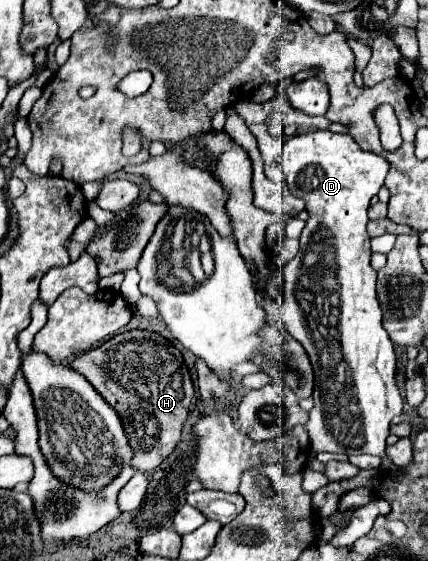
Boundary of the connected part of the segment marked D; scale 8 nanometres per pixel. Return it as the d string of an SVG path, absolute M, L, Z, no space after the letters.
M310 131L286 139L280 165L290 193L294 197L304 197L306 209L310 213L300 237L300 251L282 269L286 279L282 321L286 331L306 349L316 375L312 395L314 407L306 425L312 451L378 455L382 459L380 471L388 475L400 475L400 467L396 467L390 457L386 457L386 437L392 419L402 413L404 399L396 383L398 369L394 343L382 327L382 309L376 297L376 271L370 267L370 235L366 231L370 199L384 185L390 165L384 157L362 151L362 147L350 135L332 131Z

